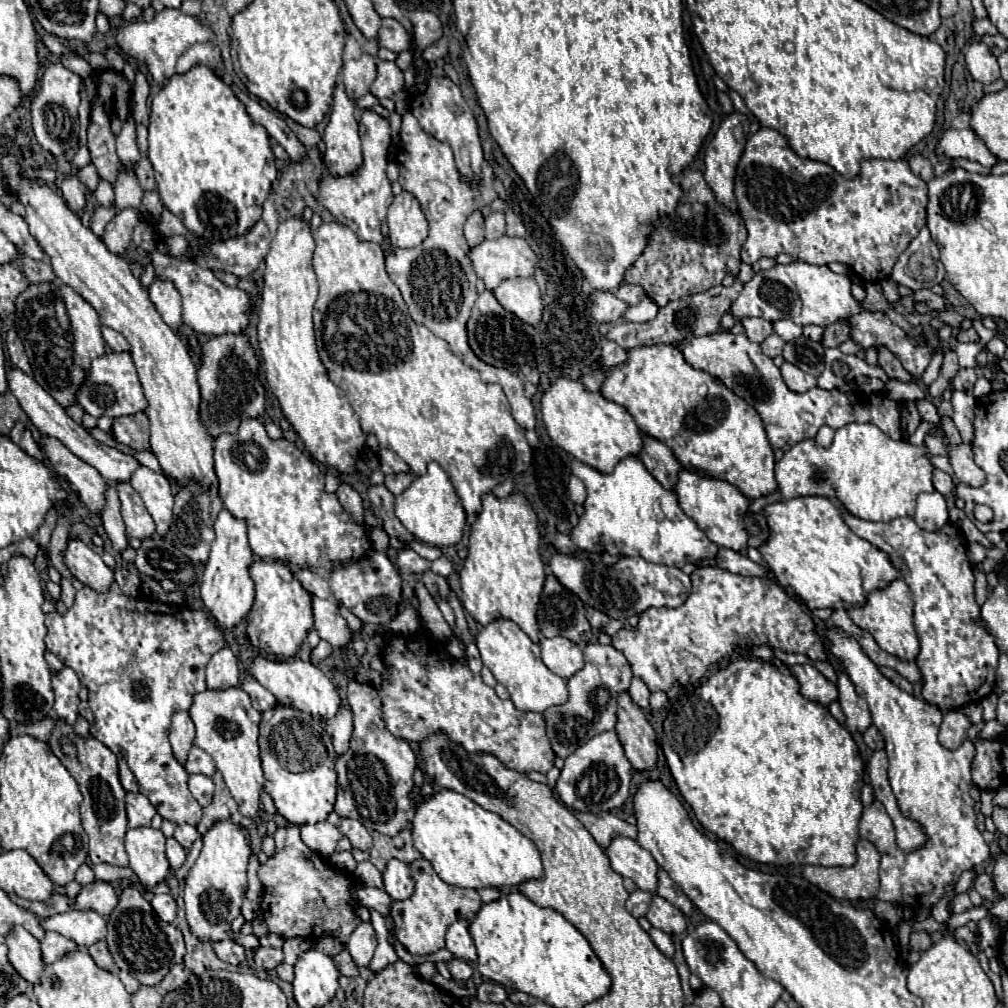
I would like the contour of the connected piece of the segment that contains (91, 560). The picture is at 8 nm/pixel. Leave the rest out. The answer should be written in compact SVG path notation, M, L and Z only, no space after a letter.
M68 540L64 552L64 564L82 584L92 586L98 592L106 592L114 580L114 572L104 564L104 560L82 540Z

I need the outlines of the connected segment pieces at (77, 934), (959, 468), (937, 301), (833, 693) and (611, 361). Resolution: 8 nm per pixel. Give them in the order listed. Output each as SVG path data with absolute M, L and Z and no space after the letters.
M70 910L66 914L56 914L52 918L44 918L42 926L46 930L54 930L78 946L92 946L98 940L106 938L106 920L96 912L80 912Z
M960 444L956 448L948 446L948 454L950 454L954 474L960 482L974 486L974 488L978 488L986 482L982 468L978 468L978 464L974 464L974 452L968 444Z
M928 288L916 290L916 292L914 292L914 302L924 302L930 310L944 310L944 308L946 308L944 298L938 296L938 294L934 294L934 292L928 290Z
M796 664L792 666L792 672L800 682L800 692L804 698L820 702L824 706L830 706L838 700L838 686L822 676L812 664Z
M608 340L608 342L604 342L604 346L602 346L602 362L606 364L606 366L618 366L618 364L622 364L626 360L626 350L624 348L620 348L618 344L614 344L612 340Z

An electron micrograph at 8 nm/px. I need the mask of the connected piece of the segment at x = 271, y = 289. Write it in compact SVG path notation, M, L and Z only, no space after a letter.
M304 218L280 222L264 260L262 304L256 312L260 356L266 368L266 382L274 396L278 396L286 420L294 426L310 456L340 472L354 472L354 462L364 450L366 434L360 430L358 416L346 394L330 382L316 352L312 328L312 310L318 296L318 282L312 268L314 246L310 224Z

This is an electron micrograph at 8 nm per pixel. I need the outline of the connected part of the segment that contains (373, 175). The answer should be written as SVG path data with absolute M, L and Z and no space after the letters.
M364 110L360 116L360 138L364 150L364 162L356 174L337 177L327 174L320 179L318 185L318 200L336 216L338 222L348 226L360 240L368 242L382 242L380 222L386 218L386 210L392 204L394 196L390 190L390 180L386 178L386 158L392 140L392 130L388 118Z

